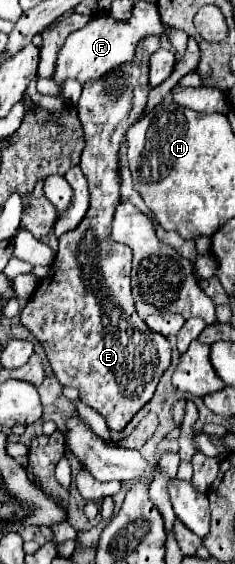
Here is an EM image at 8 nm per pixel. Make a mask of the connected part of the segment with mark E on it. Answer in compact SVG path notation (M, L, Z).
M148 35L144 37L138 45L136 45L136 53L134 53L134 59L130 63L124 63L120 67L116 67L114 71L106 73L102 79L96 79L96 81L90 81L84 85L82 89L82 95L78 99L78 117L82 121L82 127L84 127L84 135L88 139L88 147L84 147L84 155L82 155L82 161L80 161L80 169L84 173L84 177L88 179L88 187L90 187L90 195L92 195L92 203L90 203L90 209L88 209L88 215L82 219L80 227L76 227L76 231L68 231L60 237L60 249L56 253L56 259L54 263L50 265L50 273L38 283L34 295L28 299L24 311L22 311L22 325L40 341L40 345L44 347L44 353L50 361L50 367L54 371L54 377L60 381L60 385L70 385L70 387L76 387L78 393L80 393L80 399L92 407L94 411L98 411L104 419L106 419L106 425L112 429L112 431L122 431L130 421L132 417L152 399L154 391L156 391L156 385L162 377L162 373L168 369L170 365L170 343L164 335L152 331L142 317L138 317L136 313L136 305L134 305L134 299L132 299L132 291L130 291L130 267L132 267L132 251L128 251L128 247L116 243L112 237L110 237L110 225L112 225L112 211L116 209L116 203L120 201L120 147L122 143L126 141L126 131L132 123L136 123L142 113L144 113L144 107L146 107L146 97L148 97L148 91L150 91L150 85L148 85L148 59L152 55L152 51L156 51L160 47L160 37L156 35Z

